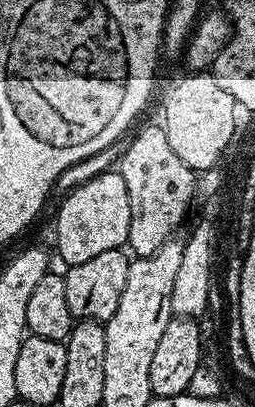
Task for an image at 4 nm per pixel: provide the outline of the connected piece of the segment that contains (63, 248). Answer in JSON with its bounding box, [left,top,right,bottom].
[55,171,131,266]

